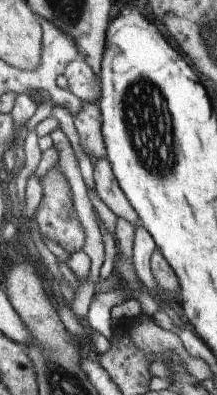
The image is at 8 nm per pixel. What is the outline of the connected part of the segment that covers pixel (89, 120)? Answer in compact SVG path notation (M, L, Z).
M82 101L83 107L75 115L75 129L79 142L87 156L106 158L106 150L100 125L100 108L95 102Z

